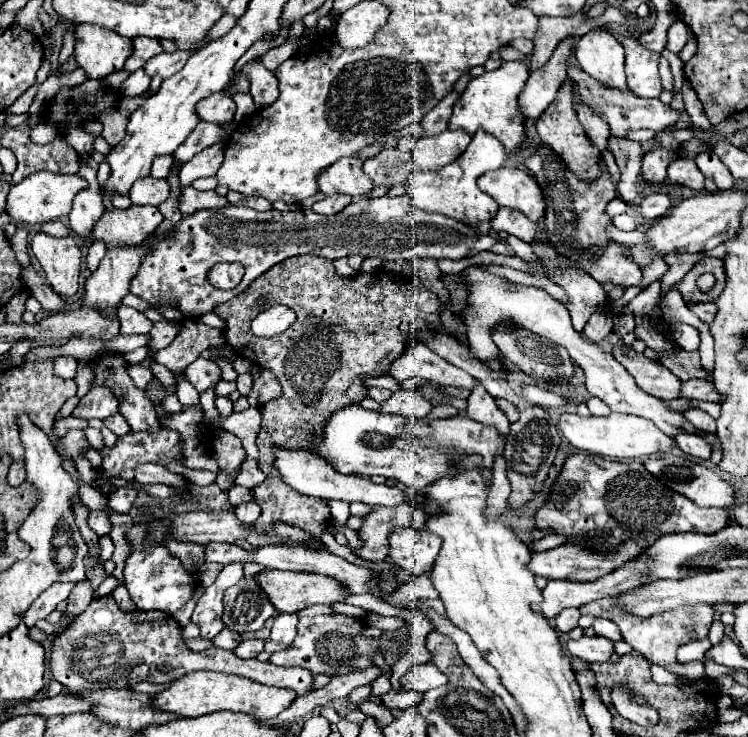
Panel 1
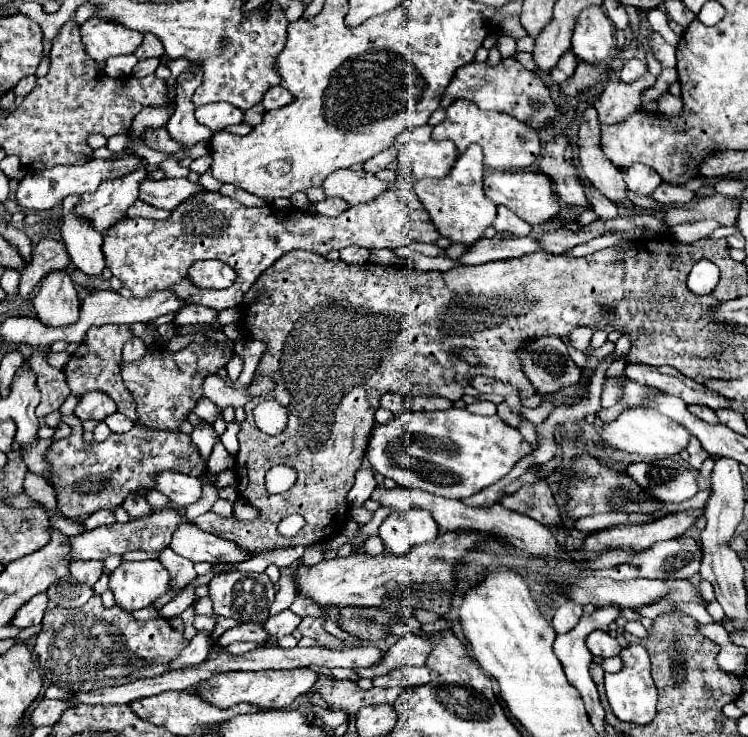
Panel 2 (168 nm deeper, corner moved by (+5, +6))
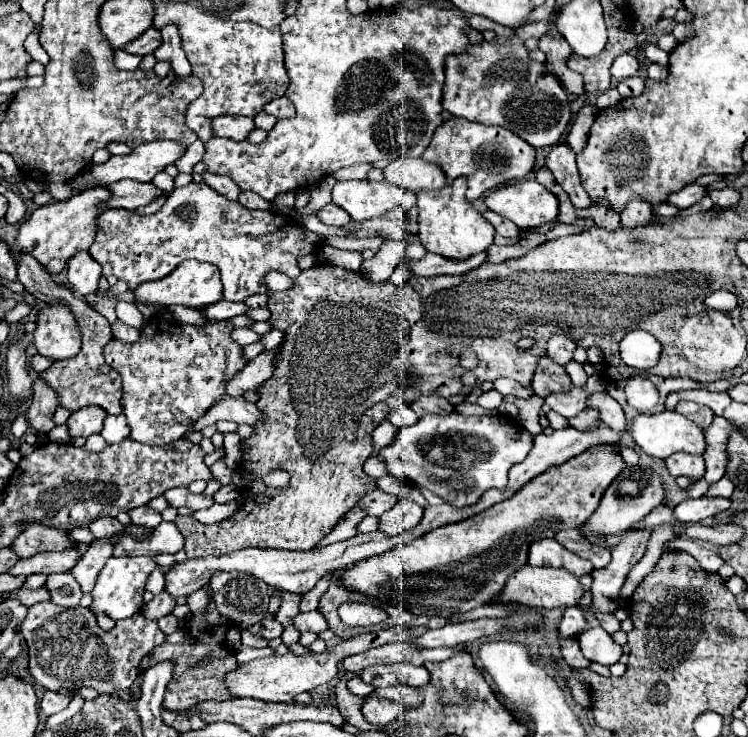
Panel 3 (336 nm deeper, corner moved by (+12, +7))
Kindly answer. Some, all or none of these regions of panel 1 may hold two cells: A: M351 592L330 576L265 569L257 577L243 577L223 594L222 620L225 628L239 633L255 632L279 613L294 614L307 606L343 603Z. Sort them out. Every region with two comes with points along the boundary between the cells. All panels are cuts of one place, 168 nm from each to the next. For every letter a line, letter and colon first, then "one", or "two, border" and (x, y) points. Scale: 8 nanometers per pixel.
A: two, border (256, 577), (256, 583), (278, 613)

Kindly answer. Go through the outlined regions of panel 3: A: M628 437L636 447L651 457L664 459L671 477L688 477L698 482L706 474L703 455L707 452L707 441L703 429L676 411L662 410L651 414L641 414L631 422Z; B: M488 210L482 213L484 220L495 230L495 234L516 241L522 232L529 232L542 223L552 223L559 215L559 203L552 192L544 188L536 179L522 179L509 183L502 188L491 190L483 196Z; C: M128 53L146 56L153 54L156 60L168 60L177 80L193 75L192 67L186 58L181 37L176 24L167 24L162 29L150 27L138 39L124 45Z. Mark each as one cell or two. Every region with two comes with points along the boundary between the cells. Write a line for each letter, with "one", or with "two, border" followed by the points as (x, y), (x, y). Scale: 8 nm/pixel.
A: two, border (702, 456), (690, 452), (677, 451), (665, 460)
B: two, border (488, 210), (490, 209), (511, 220), (522, 231)
C: two, border (159, 30), (160, 44), (153, 53)

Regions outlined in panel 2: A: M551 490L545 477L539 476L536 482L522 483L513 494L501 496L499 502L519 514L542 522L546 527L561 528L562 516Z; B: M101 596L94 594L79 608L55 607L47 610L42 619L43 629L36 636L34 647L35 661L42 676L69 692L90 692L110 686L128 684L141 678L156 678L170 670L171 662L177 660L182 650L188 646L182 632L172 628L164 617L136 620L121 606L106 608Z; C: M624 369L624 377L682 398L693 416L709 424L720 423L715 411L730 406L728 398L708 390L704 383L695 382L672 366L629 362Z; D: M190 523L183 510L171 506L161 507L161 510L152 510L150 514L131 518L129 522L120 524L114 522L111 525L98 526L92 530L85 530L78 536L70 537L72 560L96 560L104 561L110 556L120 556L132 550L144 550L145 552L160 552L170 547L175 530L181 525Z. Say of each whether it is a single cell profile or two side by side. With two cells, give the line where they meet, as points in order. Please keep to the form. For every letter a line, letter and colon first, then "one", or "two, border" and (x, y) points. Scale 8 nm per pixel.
A: one
B: one
C: two, border (688, 405), (695, 403), (703, 404), (714, 411)
D: one

